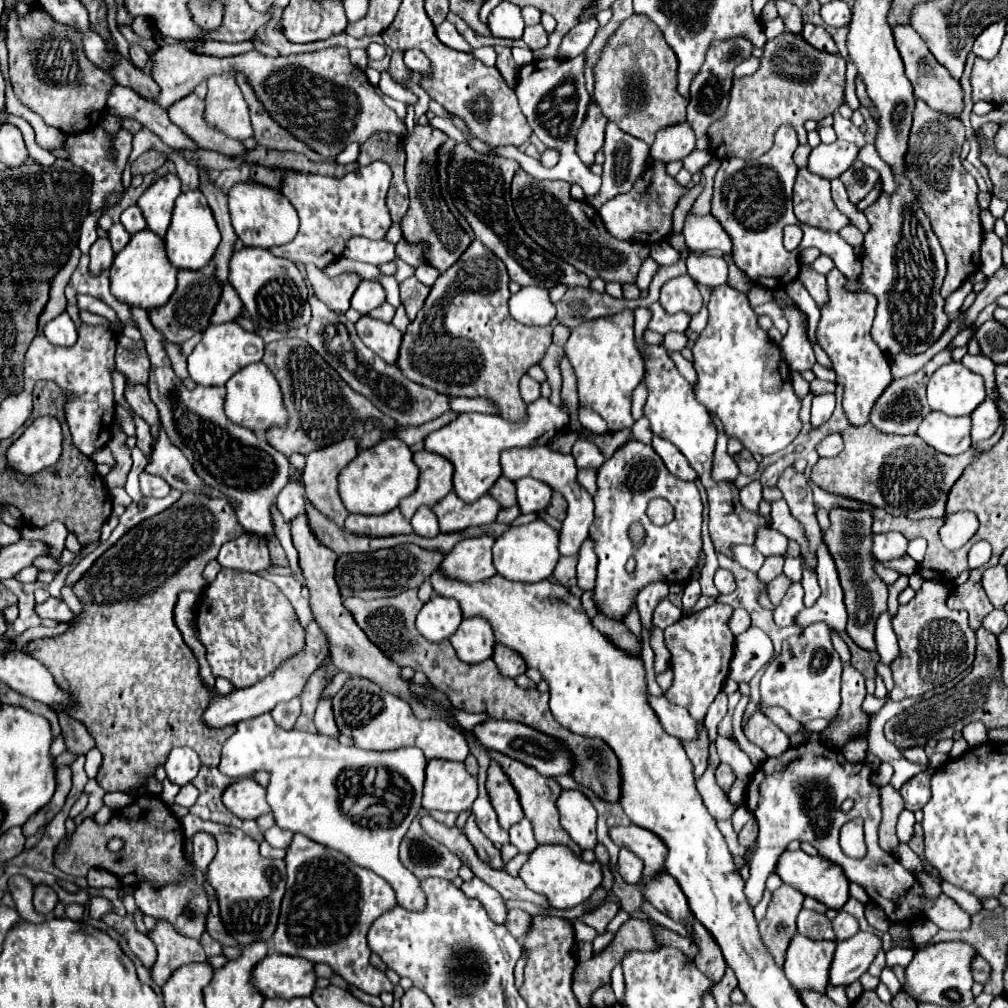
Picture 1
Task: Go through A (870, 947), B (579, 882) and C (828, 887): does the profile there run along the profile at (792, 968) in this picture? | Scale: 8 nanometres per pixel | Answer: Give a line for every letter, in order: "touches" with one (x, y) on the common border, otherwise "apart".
A: touches (831, 963)
B: apart
C: apart

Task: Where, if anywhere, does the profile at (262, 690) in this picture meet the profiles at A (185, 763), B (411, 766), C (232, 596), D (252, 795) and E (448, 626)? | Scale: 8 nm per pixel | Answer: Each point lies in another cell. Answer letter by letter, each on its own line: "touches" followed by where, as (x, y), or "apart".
A: apart
B: touches (252, 718)
C: touches (278, 668)
D: apart
E: apart

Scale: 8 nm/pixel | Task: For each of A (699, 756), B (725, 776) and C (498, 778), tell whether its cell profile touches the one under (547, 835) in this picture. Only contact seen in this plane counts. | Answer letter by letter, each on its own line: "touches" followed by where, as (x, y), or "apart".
A: apart
B: apart
C: touches (511, 784)

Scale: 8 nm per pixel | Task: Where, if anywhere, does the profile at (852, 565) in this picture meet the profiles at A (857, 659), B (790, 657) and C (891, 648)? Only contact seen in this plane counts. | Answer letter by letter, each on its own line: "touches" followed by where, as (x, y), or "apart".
A: touches (861, 647)
B: apart
C: touches (874, 629)

